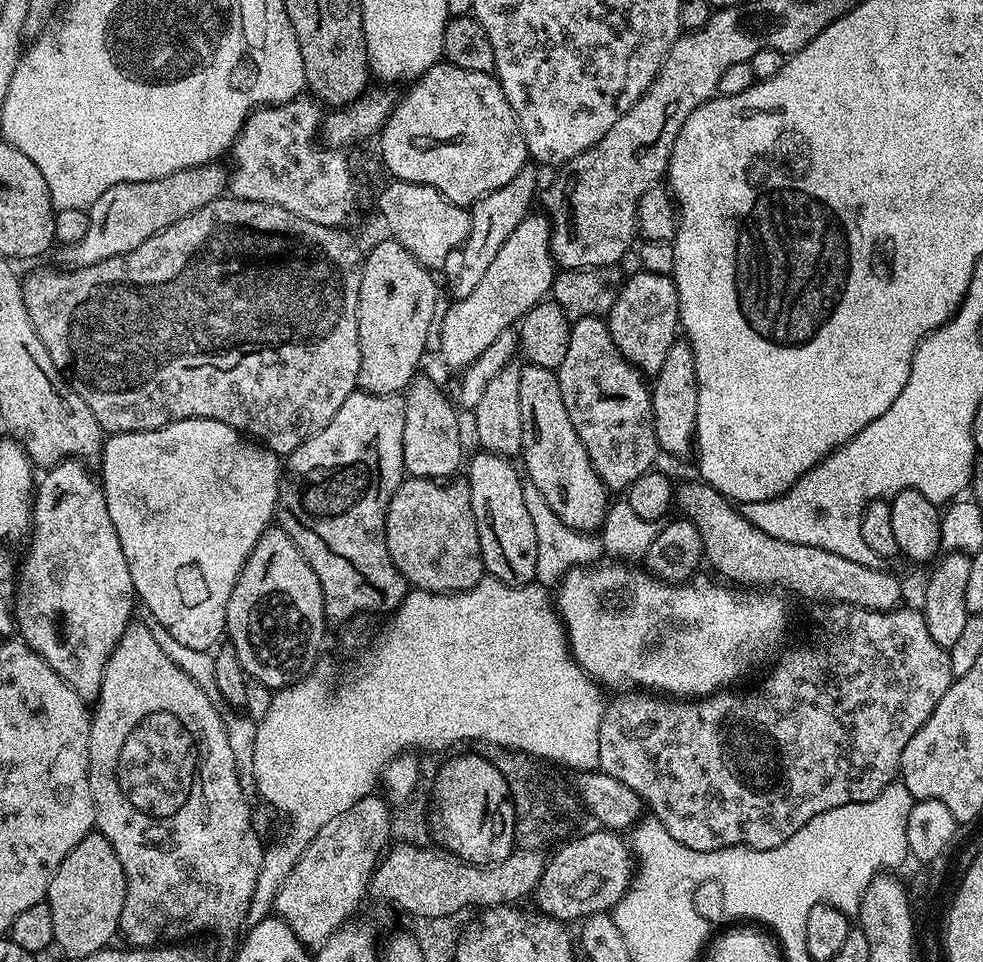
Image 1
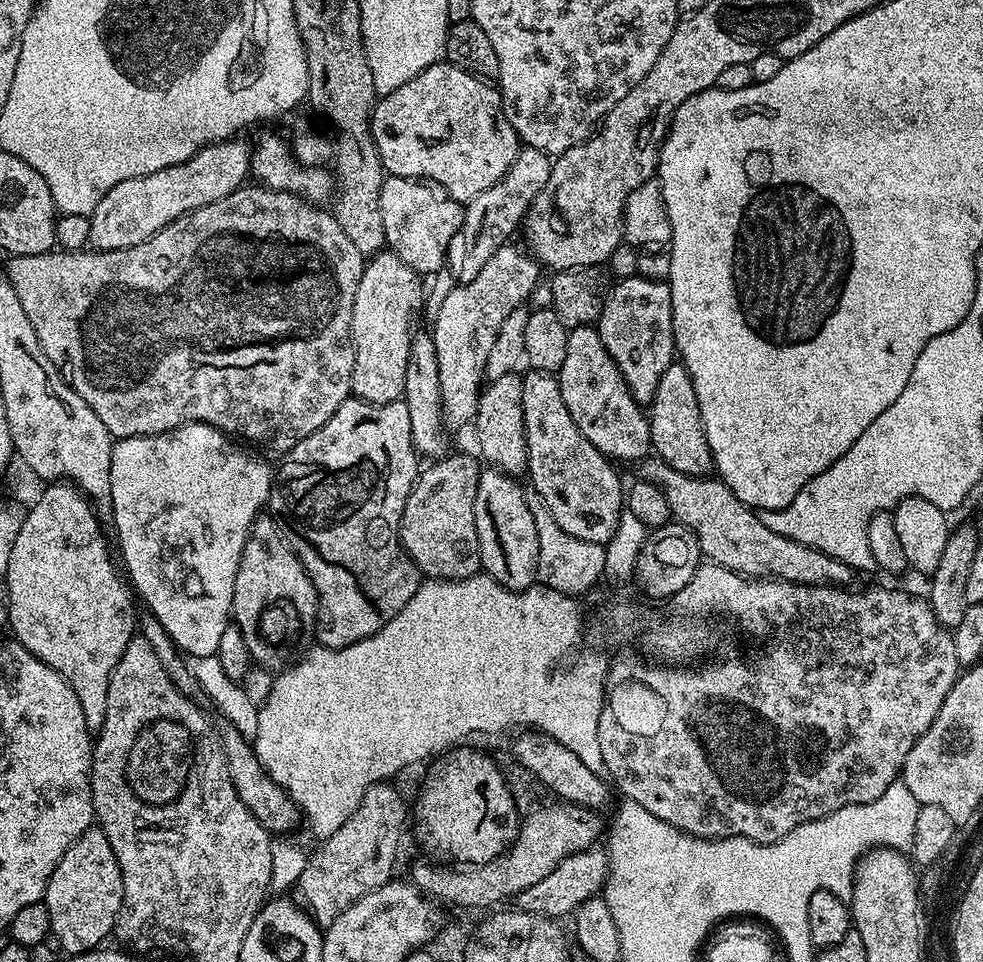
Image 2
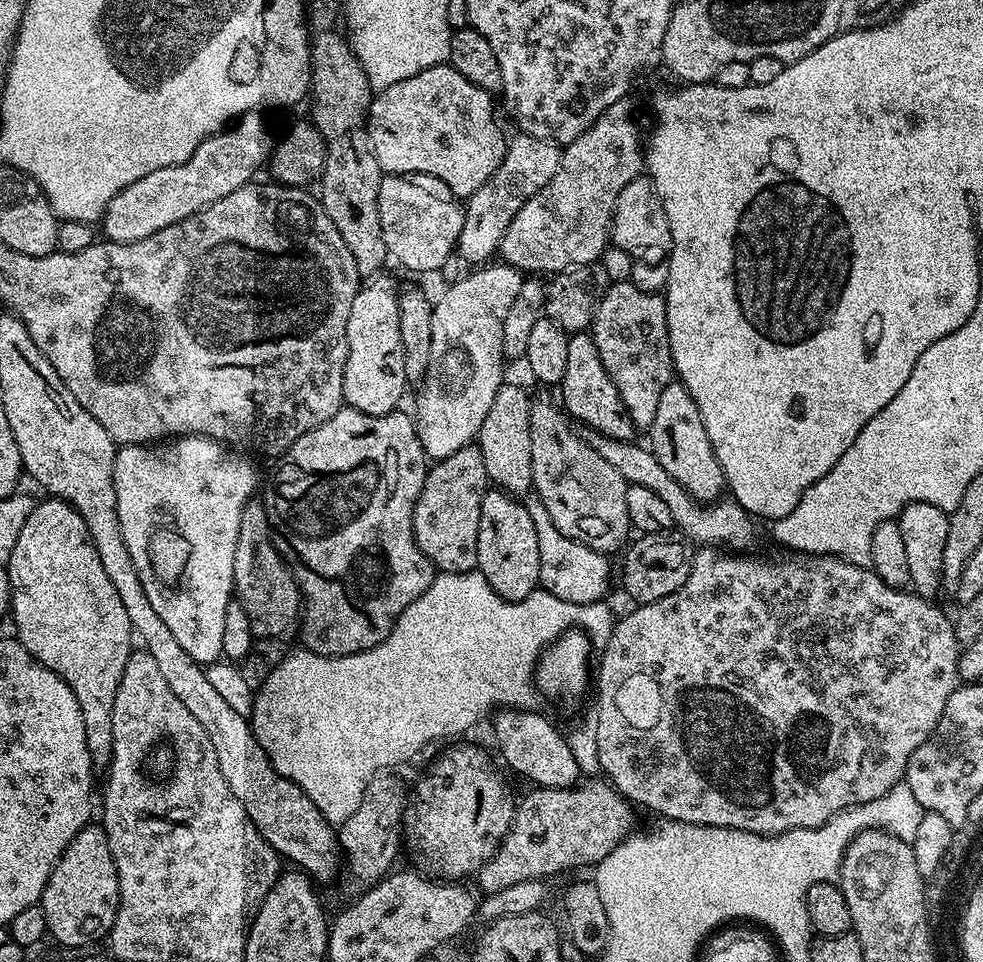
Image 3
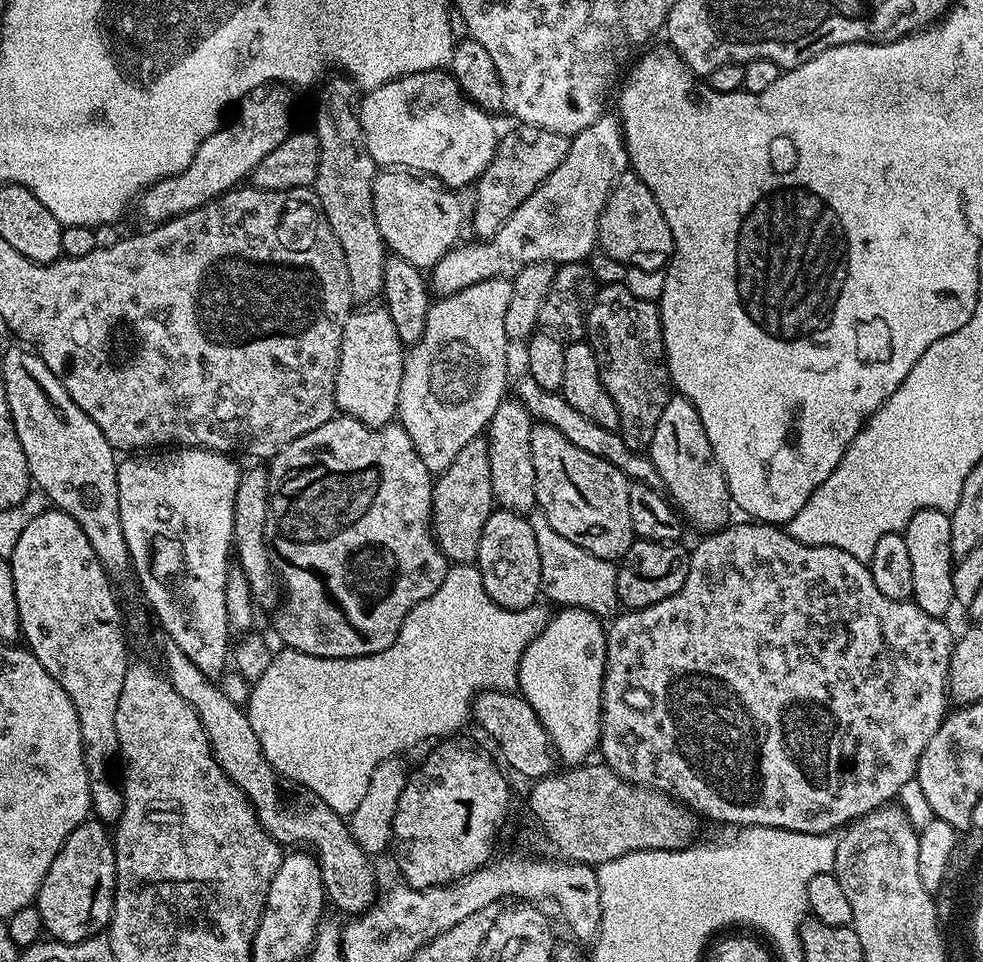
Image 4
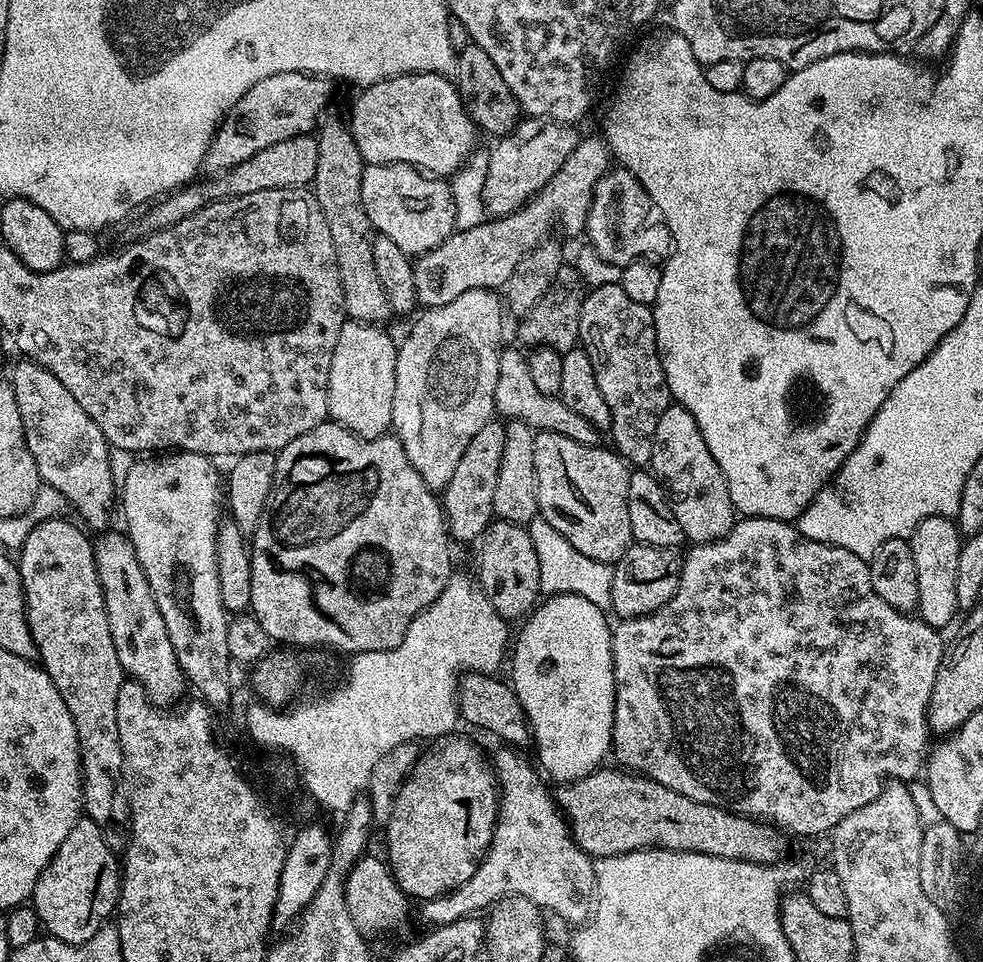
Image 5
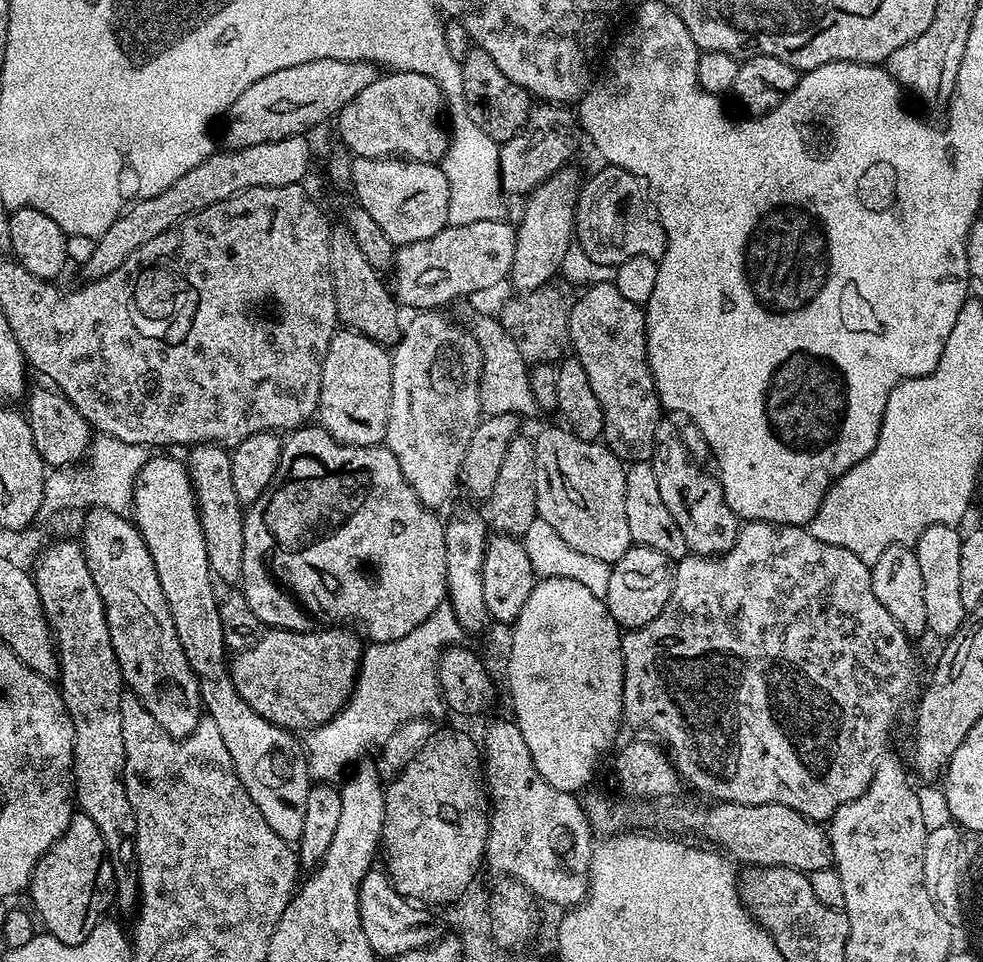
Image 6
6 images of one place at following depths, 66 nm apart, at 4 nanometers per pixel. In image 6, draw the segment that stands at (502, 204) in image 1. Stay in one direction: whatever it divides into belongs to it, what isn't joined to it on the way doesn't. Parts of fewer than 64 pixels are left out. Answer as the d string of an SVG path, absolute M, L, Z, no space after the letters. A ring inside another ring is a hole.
M547 102L533 107L532 115L524 123L522 131L500 144L501 189L509 197L527 197L546 178L571 161L568 159L580 148L580 136L582 140L580 118L571 107Z

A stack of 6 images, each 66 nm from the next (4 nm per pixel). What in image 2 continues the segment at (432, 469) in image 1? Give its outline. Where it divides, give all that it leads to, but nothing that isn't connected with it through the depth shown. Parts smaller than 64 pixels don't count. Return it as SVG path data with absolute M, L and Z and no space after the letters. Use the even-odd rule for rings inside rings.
M416 330L412 333L410 358L406 366L406 386L402 399L404 405L410 410L410 434L417 453L421 457L443 457L449 451L448 436L444 433L446 417L442 402L442 390L438 382L438 354L434 350L434 338L431 331L420 332L420 330Z

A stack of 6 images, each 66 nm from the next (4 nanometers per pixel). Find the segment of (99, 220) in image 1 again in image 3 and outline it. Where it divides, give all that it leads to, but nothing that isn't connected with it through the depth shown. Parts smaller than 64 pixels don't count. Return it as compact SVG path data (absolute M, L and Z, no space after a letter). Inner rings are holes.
M256 110L245 112L223 130L207 136L186 162L154 170L146 178L138 178L138 182L126 186L106 206L102 217L108 235L105 237L114 244L150 238L150 234L158 234L158 230L166 230L166 226L190 218L206 204L218 202L226 194L234 194L234 190L244 187L260 167L263 169L269 163L274 147L274 140L268 137L268 128L260 116L263 115Z

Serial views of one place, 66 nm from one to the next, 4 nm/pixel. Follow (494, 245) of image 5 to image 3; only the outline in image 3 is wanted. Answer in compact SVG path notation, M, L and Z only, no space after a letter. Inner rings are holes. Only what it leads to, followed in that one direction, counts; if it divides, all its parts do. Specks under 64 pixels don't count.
M627 99L614 102L614 106L607 108L591 128L563 145L554 178L550 178L550 182L546 182L546 186L528 199L518 214L514 214L514 222L510 222L500 243L498 256L503 263L520 269L524 274L555 274L578 264L594 264L601 259L610 244L614 202L618 202L622 186L645 171L642 132L640 136L640 128L631 116L632 108L628 103Z

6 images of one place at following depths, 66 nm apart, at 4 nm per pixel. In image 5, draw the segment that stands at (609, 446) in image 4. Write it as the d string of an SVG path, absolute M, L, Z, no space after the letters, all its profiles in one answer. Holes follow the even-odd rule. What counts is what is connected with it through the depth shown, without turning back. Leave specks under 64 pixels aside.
M501 351L500 377L494 390L494 402L495 411L501 417L526 422L526 426L530 426L536 432L562 434L562 438L574 438L574 442L583 444L601 443L602 434L590 422L586 422L586 418L574 414L574 410L570 410L570 406L566 406L566 402L559 396L547 396L542 394L542 390L538 390L538 386L534 386L528 358L523 351L521 353Z

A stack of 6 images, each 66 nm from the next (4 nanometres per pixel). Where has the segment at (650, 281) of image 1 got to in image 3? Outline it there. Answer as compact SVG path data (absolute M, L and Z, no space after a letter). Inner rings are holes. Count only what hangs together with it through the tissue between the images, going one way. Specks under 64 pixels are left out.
M631 282L609 283L596 302L590 335L594 346L598 346L598 358L602 358L606 374L610 374L610 382L618 390L618 398L622 398L622 406L630 414L633 429L651 429L662 390L674 380L663 295L640 290Z

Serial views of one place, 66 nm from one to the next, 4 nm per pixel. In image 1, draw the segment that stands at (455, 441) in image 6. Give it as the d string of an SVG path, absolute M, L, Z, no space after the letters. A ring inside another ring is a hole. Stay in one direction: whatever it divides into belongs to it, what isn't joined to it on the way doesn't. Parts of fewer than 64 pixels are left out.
M529 214L526 219L502 242L494 262L490 262L482 282L466 298L452 300L449 308L442 312L438 324L440 352L444 360L455 370L469 368L478 354L498 338L507 328L524 319L535 304L540 303L552 291L554 261L552 258L552 224L549 217Z

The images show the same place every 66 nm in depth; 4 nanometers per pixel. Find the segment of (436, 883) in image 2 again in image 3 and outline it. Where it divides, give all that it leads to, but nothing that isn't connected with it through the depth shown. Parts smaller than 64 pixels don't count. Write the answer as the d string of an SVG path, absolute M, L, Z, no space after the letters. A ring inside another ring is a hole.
M588 778L570 788L533 787L528 791L532 792L521 800L519 797L515 805L512 825L499 850L480 868L481 893L506 890L506 886L527 880L544 880L559 872L568 874L588 864L598 865L634 831L633 805L607 779Z

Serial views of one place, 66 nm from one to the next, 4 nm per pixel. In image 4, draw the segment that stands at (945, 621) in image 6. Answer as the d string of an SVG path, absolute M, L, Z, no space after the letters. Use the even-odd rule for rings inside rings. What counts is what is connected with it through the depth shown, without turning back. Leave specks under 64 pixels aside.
M923 508L910 518L903 528L902 535L906 547L910 550L910 566L914 573L914 590L911 601L926 614L947 617L947 612L954 608L954 578L952 569L954 557L950 550L950 522L949 513L933 508Z

